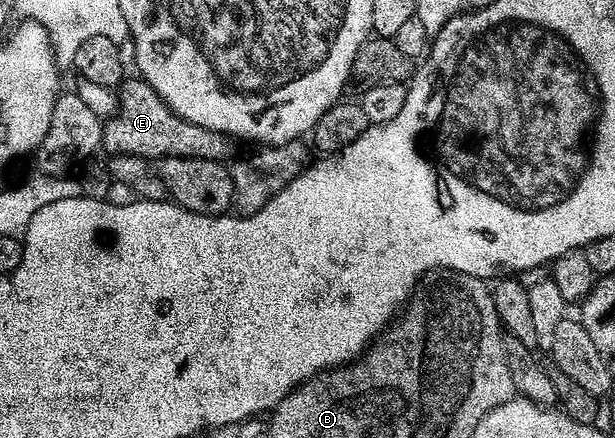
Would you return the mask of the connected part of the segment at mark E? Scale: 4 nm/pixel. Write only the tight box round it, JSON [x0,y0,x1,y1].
[102,77,231,161]

